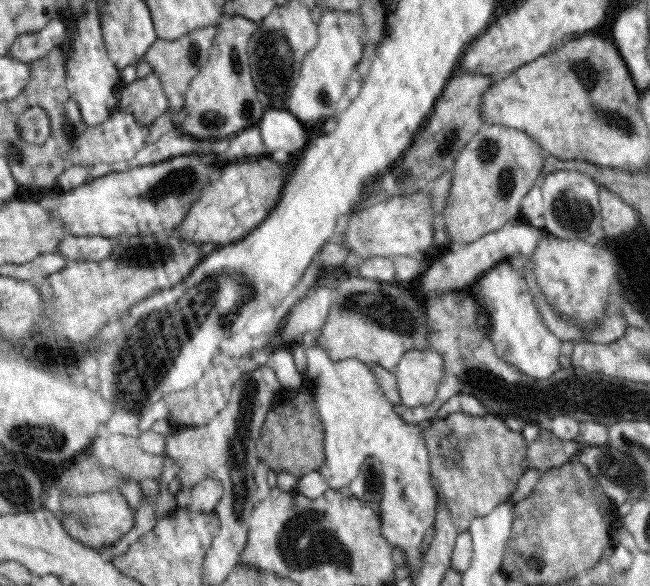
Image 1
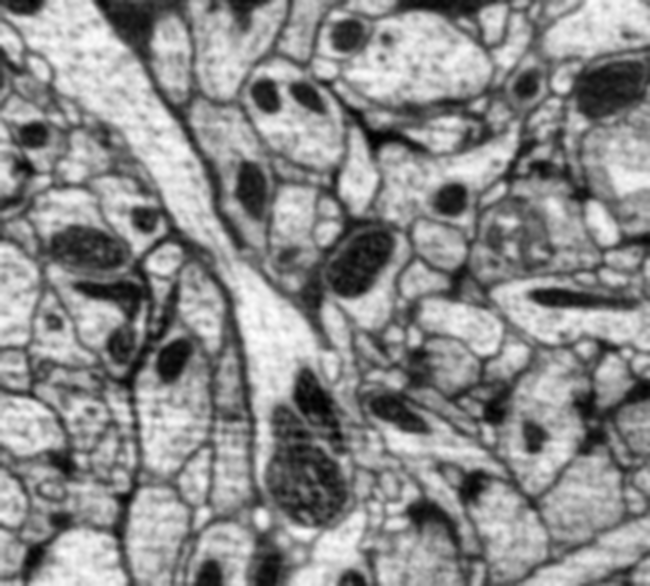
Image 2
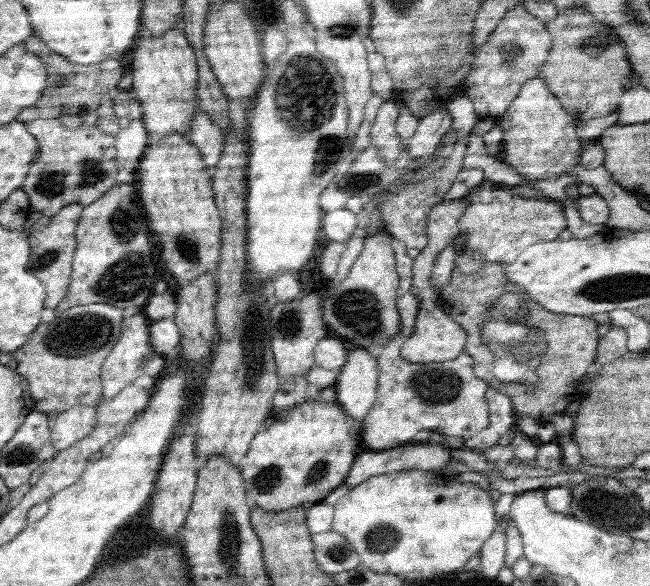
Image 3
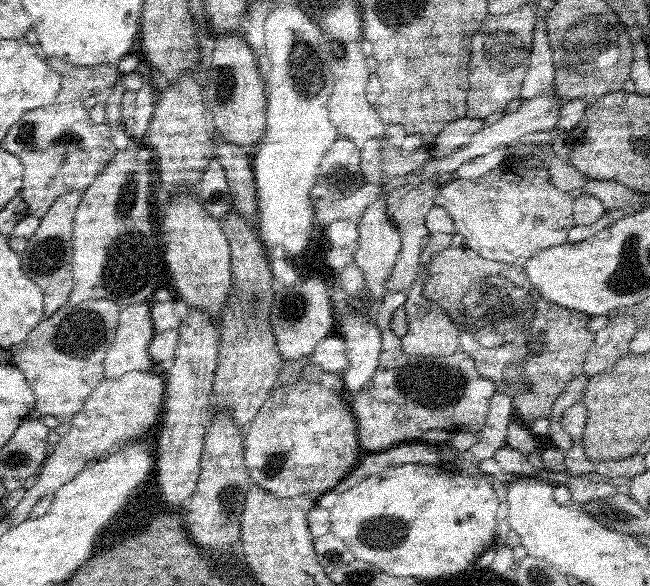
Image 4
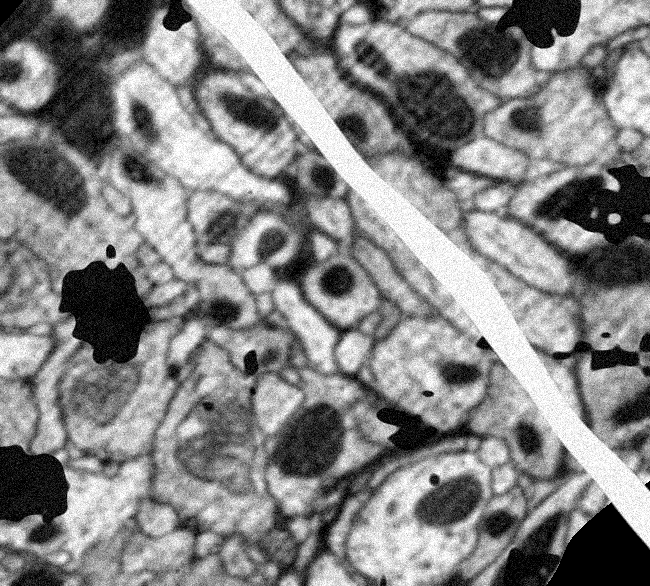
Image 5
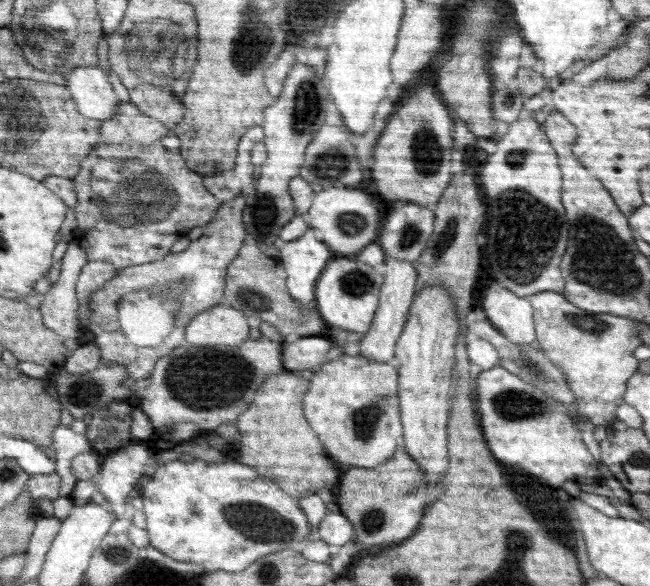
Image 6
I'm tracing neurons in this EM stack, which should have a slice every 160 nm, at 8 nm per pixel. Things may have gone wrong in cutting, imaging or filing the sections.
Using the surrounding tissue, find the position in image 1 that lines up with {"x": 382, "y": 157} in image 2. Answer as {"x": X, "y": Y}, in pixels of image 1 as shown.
{"x": 473, "y": 292}

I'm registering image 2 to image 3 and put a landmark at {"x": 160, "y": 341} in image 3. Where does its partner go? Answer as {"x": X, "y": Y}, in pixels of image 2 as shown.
{"x": 162, "y": 243}

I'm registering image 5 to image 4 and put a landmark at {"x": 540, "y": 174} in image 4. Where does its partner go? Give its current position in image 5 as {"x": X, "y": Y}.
{"x": 70, "y": 395}

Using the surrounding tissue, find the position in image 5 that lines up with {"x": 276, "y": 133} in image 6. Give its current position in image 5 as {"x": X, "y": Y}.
{"x": 161, "y": 234}

